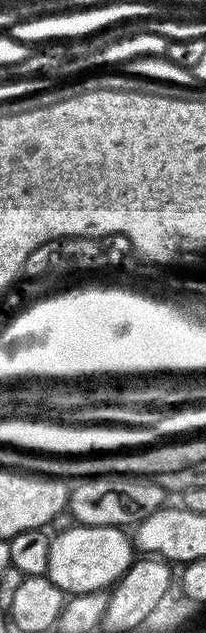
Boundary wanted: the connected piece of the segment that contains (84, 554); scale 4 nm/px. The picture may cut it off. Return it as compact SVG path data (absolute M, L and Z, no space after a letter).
M78 524L76 528L56 534L51 540L49 556L49 576L67 595L96 593L108 590L121 580L135 560L135 545L124 528L111 526L85 526Z

